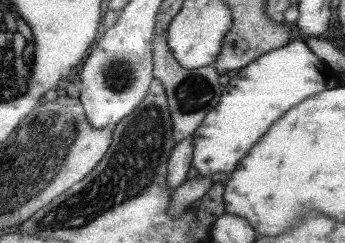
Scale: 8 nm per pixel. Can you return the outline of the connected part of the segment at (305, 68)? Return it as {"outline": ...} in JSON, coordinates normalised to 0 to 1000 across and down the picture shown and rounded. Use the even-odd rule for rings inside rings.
{"outline":[[[870,152],[693,280],[687,309],[643,358],[629,436],[588,481],[551,560],[562,593],[554,687],[571,700],[571,733],[609,733],[623,708],[675,708],[803,486],[904,387],[951,366],[942,337],[954,313],[942,280],[948,263],[936,263]],[[809,296],[820,321],[809,321]]]}

